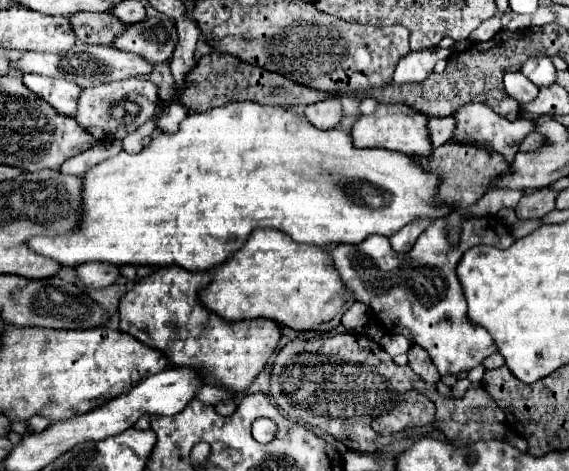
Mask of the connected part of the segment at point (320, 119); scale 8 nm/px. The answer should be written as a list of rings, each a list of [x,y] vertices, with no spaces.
[[[328,98],[322,102],[316,102],[312,106],[304,106],[302,114],[318,128],[318,130],[332,130],[342,120],[342,104],[340,98]]]

